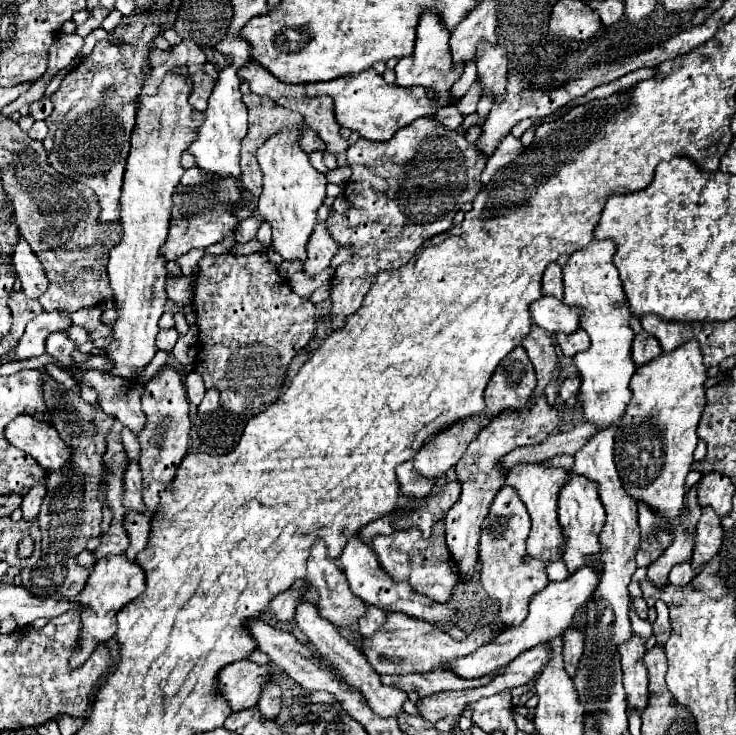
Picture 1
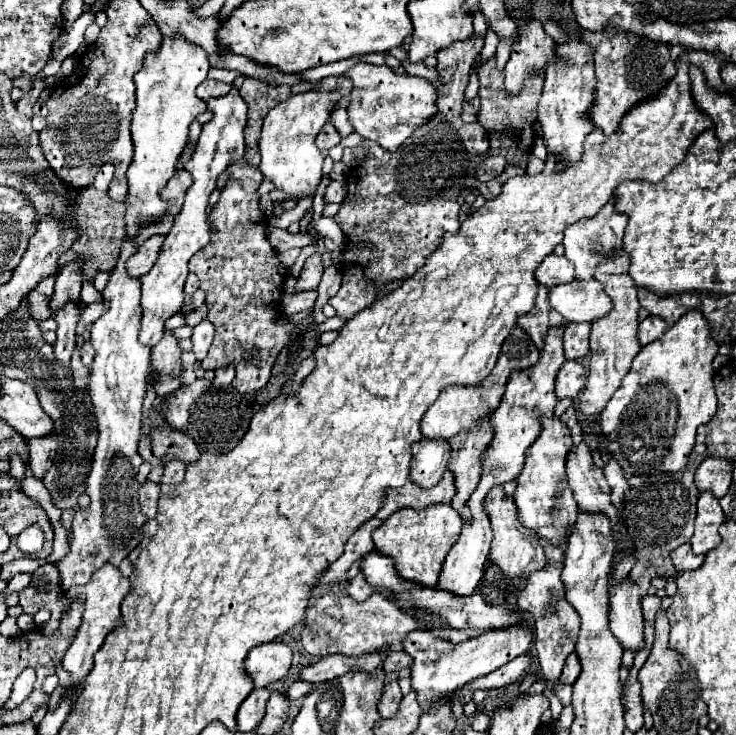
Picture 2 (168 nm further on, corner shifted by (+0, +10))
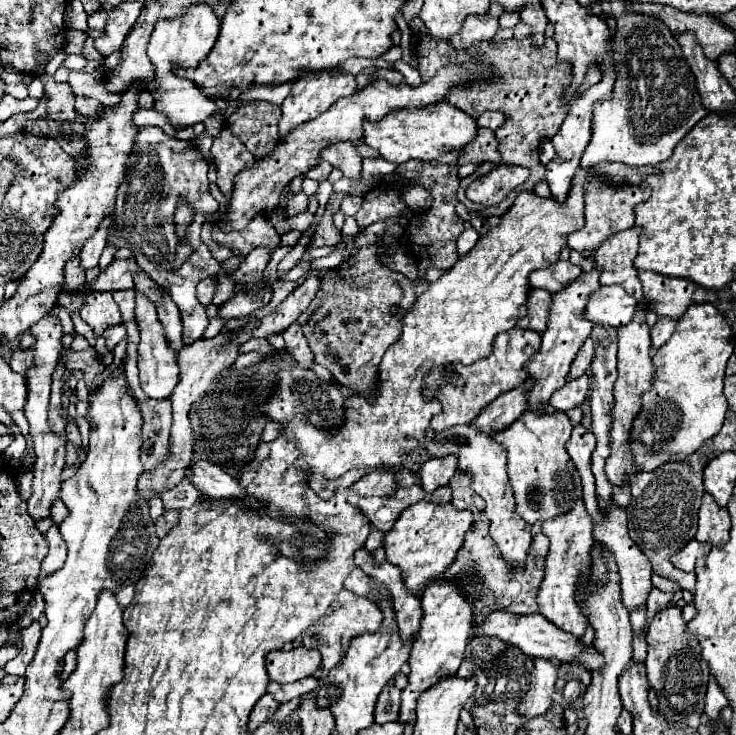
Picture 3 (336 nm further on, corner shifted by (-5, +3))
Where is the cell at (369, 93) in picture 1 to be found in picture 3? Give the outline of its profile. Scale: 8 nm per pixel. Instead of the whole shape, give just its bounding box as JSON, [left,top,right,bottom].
[364,101,476,165]

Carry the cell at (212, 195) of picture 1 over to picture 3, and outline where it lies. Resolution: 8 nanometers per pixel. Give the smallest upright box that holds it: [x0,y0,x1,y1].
[78,259,140,293]

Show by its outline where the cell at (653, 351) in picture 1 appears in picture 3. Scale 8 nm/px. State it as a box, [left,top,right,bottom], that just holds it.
[650,317,676,349]

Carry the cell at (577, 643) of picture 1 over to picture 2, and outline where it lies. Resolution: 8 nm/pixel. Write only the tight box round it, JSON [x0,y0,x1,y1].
[563,654,581,684]

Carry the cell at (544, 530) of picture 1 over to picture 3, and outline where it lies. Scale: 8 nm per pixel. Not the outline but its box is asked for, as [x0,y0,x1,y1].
[494,413,582,523]

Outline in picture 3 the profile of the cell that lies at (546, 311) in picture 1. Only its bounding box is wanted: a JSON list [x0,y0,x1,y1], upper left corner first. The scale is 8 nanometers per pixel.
[584,285,638,327]

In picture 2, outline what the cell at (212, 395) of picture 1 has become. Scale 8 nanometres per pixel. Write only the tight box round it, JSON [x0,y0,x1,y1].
[213,365,235,386]

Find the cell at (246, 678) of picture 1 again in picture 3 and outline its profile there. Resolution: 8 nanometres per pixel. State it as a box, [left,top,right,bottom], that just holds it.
[266,647,322,683]

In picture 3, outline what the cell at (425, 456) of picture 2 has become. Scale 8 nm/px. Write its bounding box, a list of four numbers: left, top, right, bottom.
[420,455,458,493]

